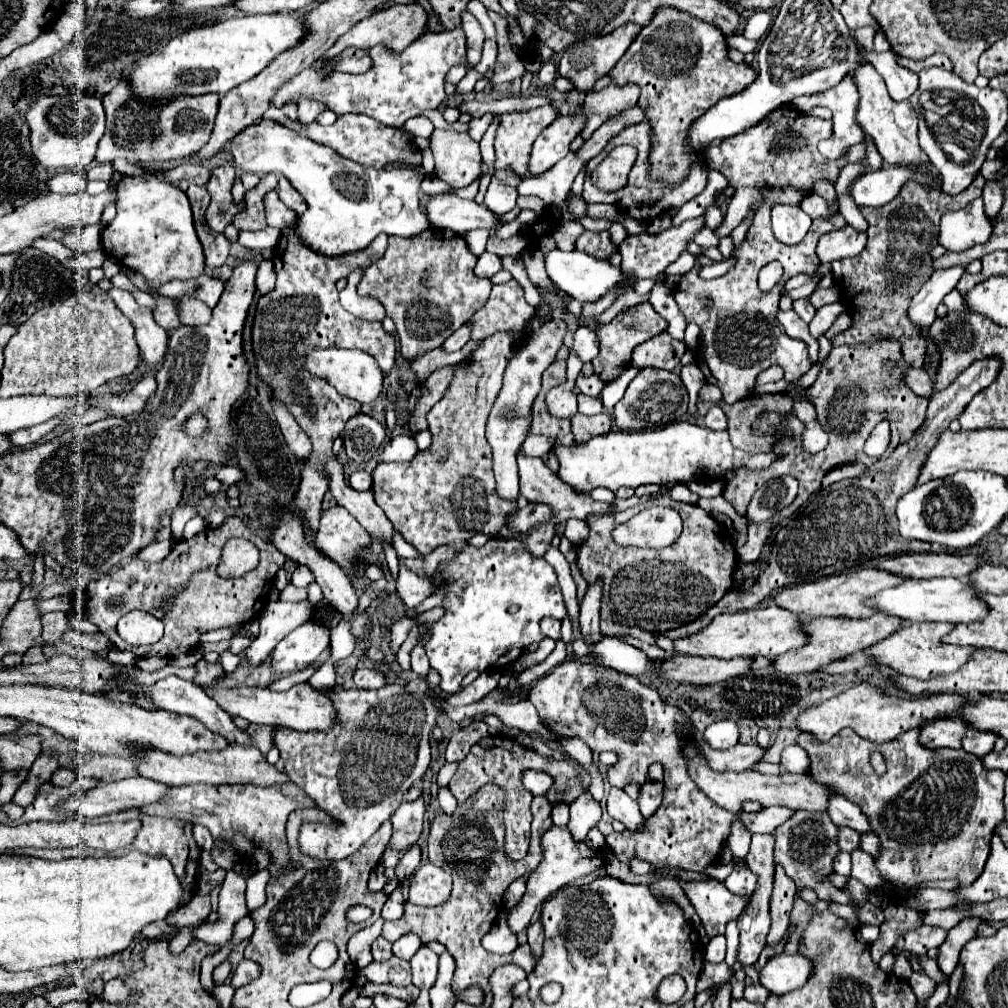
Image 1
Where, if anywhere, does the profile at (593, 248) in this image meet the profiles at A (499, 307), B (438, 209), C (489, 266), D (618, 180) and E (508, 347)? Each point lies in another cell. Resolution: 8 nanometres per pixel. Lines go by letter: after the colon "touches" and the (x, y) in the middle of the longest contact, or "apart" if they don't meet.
A: apart
B: apart
C: apart
D: apart
E: apart

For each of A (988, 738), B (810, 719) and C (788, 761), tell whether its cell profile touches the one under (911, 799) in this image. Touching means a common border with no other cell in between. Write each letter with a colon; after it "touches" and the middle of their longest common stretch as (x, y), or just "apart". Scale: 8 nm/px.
A: touches (971, 753)
B: touches (859, 735)
C: touches (808, 755)

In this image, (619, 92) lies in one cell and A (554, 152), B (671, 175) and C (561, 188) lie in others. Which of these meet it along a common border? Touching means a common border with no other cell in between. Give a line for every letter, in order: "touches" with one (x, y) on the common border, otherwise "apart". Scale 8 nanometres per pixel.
A: touches (584, 117)
B: touches (634, 83)
C: touches (608, 120)

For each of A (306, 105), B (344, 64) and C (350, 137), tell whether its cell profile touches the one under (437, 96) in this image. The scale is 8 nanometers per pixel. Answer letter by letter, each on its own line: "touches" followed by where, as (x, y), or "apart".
A: touches (313, 98)
B: touches (359, 73)
C: touches (371, 117)

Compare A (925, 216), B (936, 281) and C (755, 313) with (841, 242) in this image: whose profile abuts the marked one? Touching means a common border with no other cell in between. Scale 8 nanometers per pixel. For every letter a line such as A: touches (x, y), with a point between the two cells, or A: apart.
A: touches (858, 254)
B: apart
C: touches (819, 238)

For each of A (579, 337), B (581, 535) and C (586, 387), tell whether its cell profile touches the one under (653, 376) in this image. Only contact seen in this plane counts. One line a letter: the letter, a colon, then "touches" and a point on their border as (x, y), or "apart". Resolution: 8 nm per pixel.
A: apart
B: apart
C: apart

